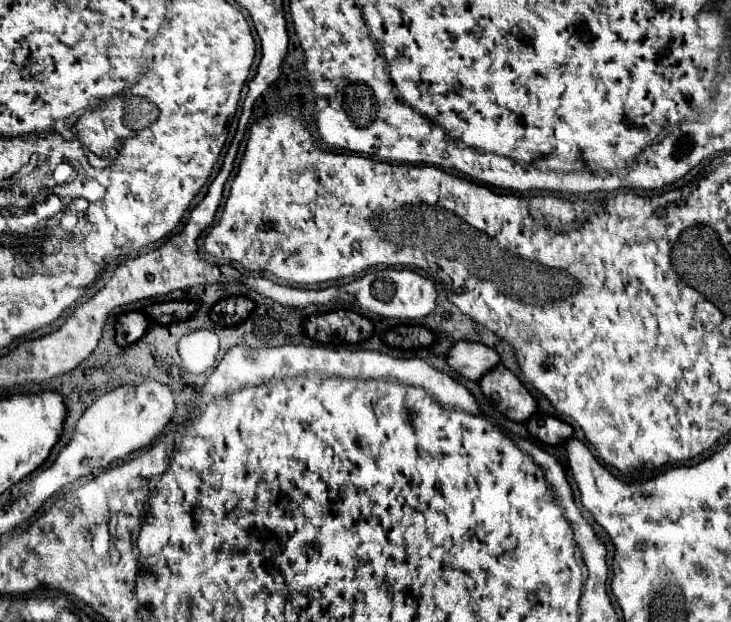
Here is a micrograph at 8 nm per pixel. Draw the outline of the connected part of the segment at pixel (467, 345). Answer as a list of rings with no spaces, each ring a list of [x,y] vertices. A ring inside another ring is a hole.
[[[457,341],[447,351],[447,365],[473,381],[479,381],[479,377],[483,377],[483,373],[493,369],[497,363],[499,355],[483,343]]]

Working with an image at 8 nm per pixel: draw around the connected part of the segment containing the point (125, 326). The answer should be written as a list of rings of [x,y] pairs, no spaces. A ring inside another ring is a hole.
[[[129,311],[117,317],[117,325],[115,325],[115,341],[119,347],[127,347],[131,343],[135,343],[137,339],[143,337],[145,329],[147,329],[149,321],[147,317],[143,317],[141,311]]]

